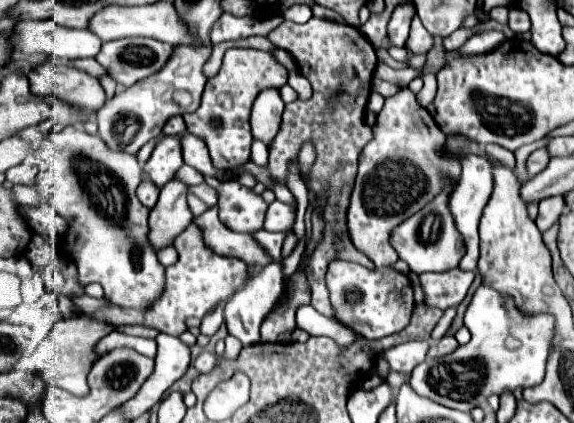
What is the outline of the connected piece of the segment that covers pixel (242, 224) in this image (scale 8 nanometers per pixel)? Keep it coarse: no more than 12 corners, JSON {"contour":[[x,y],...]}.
{"contour":[[205,176],[219,194],[225,227],[248,234],[263,228],[267,203],[234,180]]}

